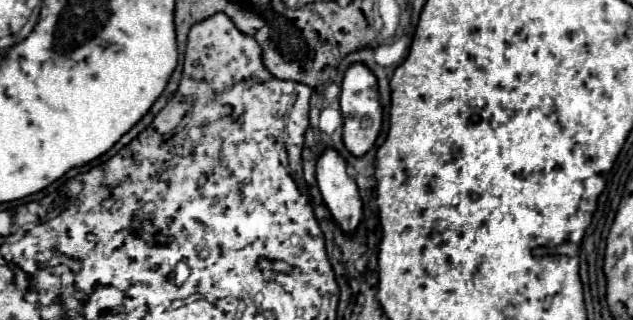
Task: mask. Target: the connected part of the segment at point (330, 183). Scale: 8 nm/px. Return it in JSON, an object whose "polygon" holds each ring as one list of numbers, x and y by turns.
{"polygon":[[325,147,317,159,317,185,327,209,345,233,353,233,361,221,361,197,353,177,347,175,347,161,335,147]]}

